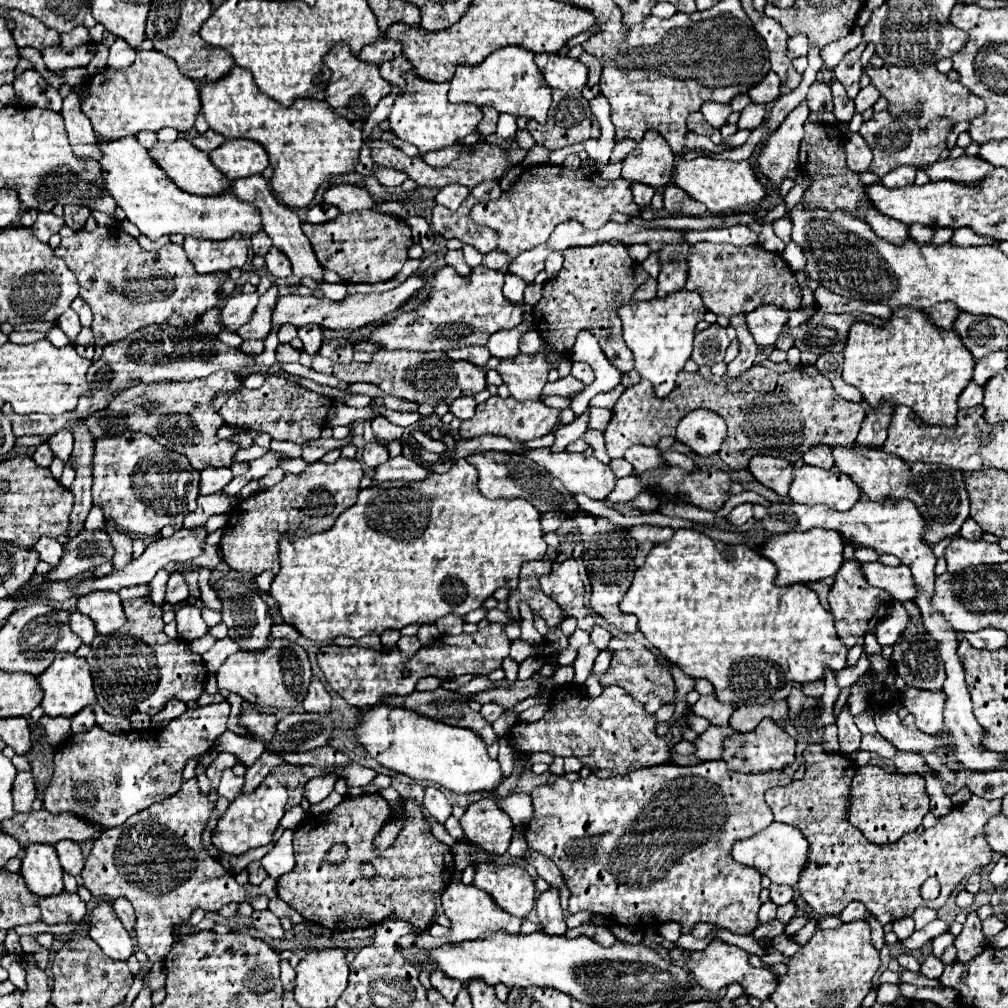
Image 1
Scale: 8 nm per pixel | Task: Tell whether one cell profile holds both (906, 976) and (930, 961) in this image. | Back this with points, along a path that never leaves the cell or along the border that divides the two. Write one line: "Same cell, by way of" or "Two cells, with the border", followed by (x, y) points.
Two cells, with the border (920, 973), (923, 976), (926, 976), (927, 978), (939, 979)

